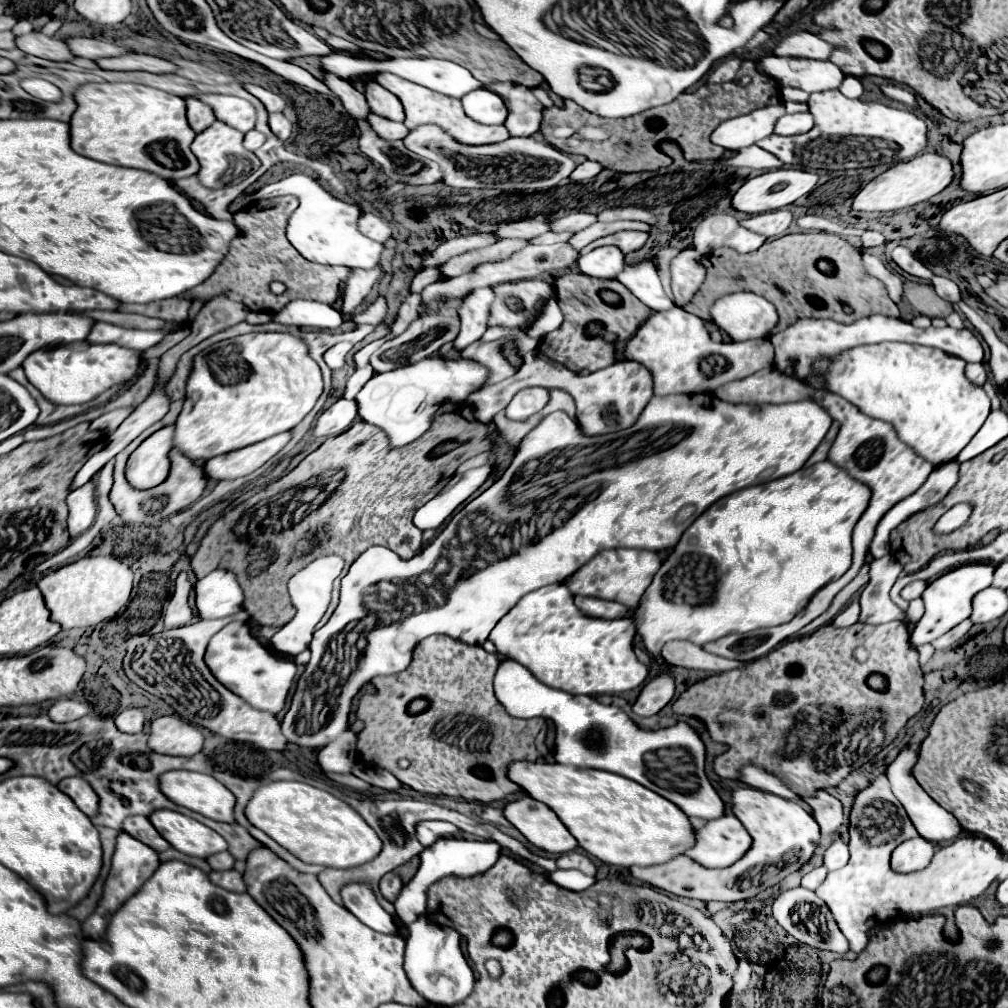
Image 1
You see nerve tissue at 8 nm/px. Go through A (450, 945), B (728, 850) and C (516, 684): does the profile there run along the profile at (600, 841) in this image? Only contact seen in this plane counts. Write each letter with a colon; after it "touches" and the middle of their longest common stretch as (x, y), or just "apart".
A: apart
B: touches (693, 842)
C: touches (626, 778)

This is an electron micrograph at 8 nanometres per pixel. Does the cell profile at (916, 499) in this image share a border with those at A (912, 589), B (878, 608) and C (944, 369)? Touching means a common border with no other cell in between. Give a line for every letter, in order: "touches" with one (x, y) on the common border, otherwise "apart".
A: apart
B: touches (882, 556)
C: touches (944, 463)

